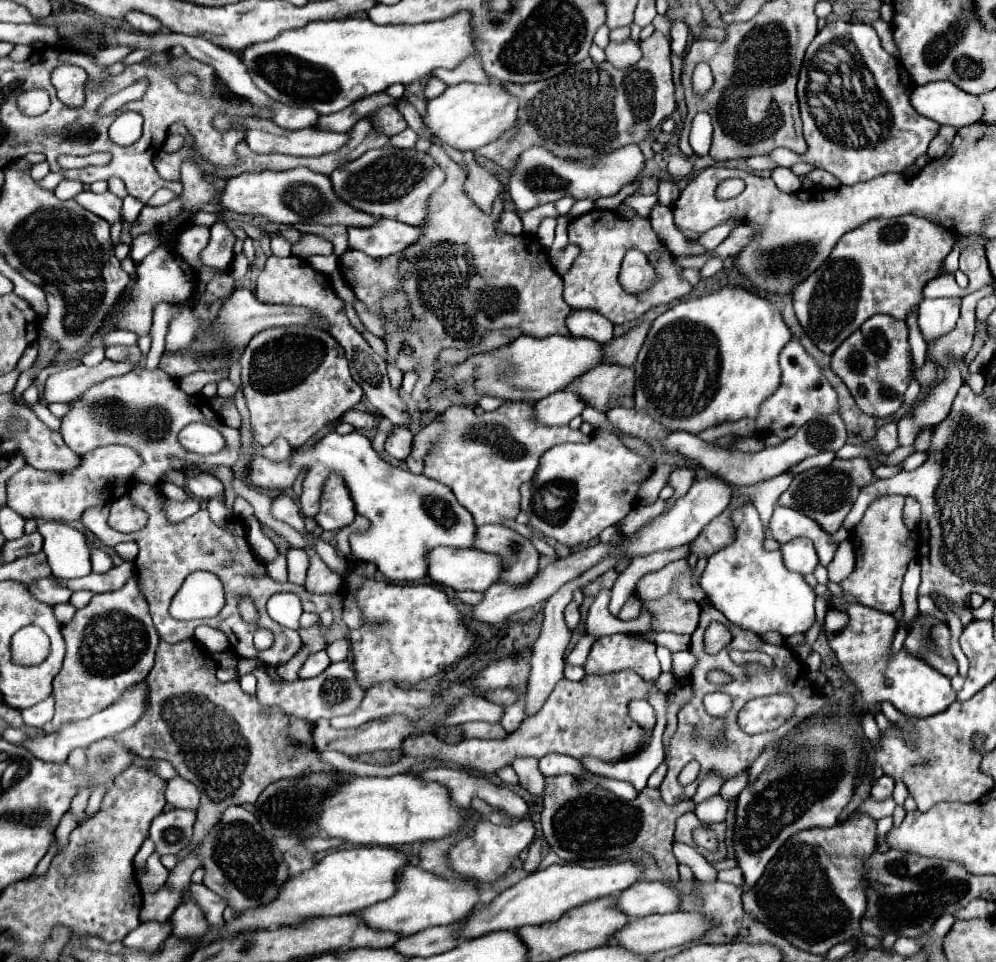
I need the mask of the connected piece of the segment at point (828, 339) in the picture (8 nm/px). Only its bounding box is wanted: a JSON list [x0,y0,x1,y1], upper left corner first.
[794,216,954,354]

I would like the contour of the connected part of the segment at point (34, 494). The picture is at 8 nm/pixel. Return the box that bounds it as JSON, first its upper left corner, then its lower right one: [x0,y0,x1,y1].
[6,446,142,522]

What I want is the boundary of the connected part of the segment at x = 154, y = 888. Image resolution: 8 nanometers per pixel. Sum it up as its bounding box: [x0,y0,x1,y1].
[138,854,168,894]

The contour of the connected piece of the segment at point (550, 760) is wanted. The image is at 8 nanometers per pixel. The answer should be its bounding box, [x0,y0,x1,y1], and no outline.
[538,754,586,776]

